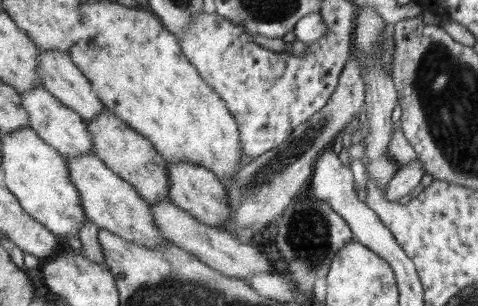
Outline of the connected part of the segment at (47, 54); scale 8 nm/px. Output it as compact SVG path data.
M41 49L39 52L38 73L44 88L51 91L56 98L59 98L61 103L68 105L72 110L78 112L86 122L106 109L98 95L92 90L90 79L75 65L71 55L66 51L61 51L60 49Z

